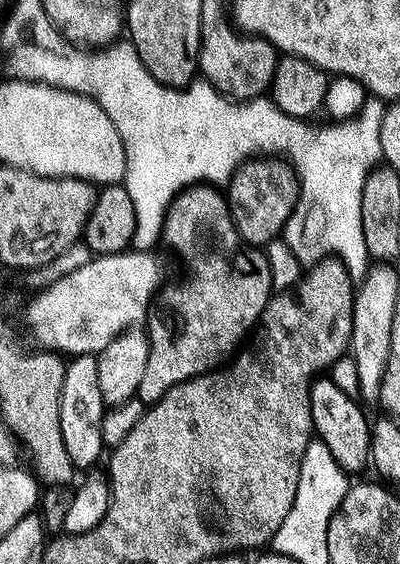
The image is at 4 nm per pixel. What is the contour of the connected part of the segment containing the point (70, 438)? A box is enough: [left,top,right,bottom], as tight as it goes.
[60,355,108,467]

